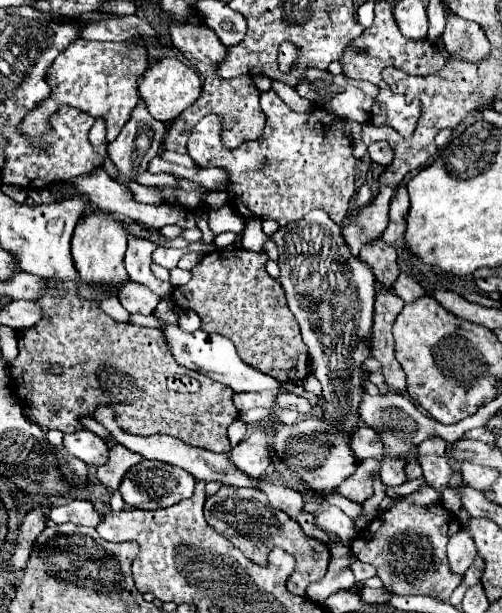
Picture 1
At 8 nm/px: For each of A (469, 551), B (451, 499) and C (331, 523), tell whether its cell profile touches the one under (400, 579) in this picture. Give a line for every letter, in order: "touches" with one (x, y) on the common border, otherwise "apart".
A: touches (447, 556)
B: touches (447, 509)
C: touches (353, 540)

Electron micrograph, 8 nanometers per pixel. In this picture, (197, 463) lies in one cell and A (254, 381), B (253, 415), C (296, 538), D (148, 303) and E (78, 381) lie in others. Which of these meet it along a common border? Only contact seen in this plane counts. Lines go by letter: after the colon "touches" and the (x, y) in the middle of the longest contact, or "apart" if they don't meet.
A: apart
B: apart
C: touches (239, 486)
D: apart
E: touches (154, 434)

